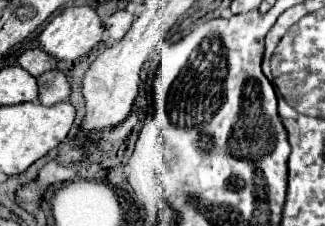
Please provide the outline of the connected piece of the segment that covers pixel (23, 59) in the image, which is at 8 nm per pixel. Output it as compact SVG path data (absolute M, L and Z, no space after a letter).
M32 48L32 50L26 50L20 58L18 58L18 64L28 70L32 76L40 76L48 70L52 70L56 66L56 58L46 54L42 48Z

